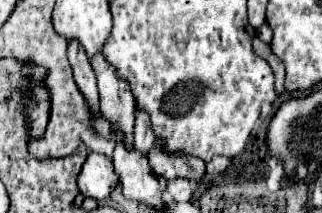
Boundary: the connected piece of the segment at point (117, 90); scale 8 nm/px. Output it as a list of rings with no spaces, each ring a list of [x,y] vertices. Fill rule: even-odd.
[[[98,52],[98,56],[92,56],[90,58],[90,64],[94,68],[94,74],[98,78],[98,92],[100,92],[100,114],[106,116],[112,124],[114,124],[114,130],[120,128],[124,132],[124,142],[128,144],[128,148],[132,146],[134,142],[134,110],[136,110],[136,102],[134,102],[134,96],[128,88],[128,82],[124,78],[120,78],[116,74],[116,68],[112,64],[108,64],[108,60],[104,58],[102,52]]]

